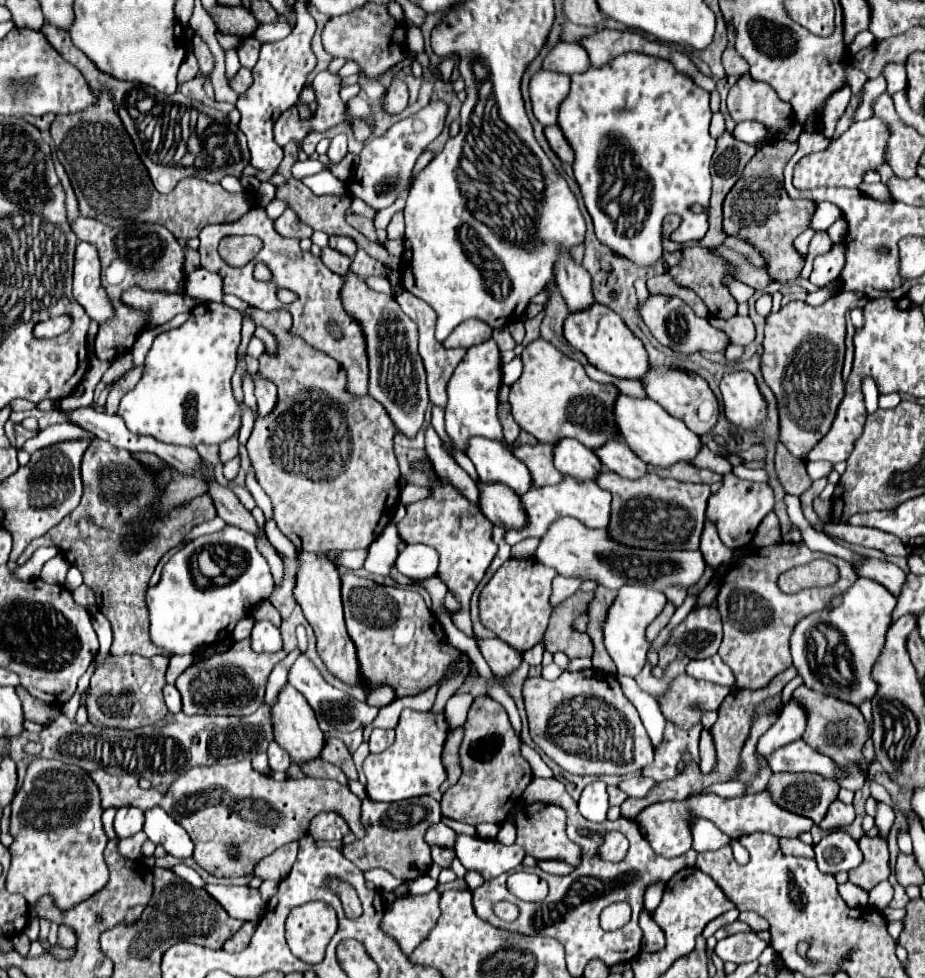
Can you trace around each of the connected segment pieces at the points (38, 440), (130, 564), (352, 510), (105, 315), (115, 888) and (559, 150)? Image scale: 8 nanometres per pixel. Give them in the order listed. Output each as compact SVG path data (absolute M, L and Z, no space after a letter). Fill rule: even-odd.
M56 424L56 426L48 426L42 432L38 432L34 438L30 438L24 444L24 450L28 452L36 452L38 448L44 448L48 444L56 444L56 442L64 442L64 440L78 440L80 436L88 436L88 432L80 432L80 428L76 428L74 424Z
M94 440L88 446L88 452L82 460L82 480L84 480L84 496L80 506L66 516L56 528L52 528L44 538L34 540L18 558L22 566L36 548L40 546L60 546L66 560L76 566L82 576L84 584L96 594L96 602L102 614L112 624L114 642L110 652L116 656L122 654L140 654L140 656L172 656L164 648L158 648L150 640L150 618L148 618L148 604L146 604L146 590L148 580L158 564L158 560L174 546L182 542L182 538L200 522L212 520L216 516L216 508L210 496L196 496L180 508L170 512L162 512L160 520L144 520L142 528L142 542L124 548L124 538L128 532L128 522L142 520L140 514L150 512L152 506L158 504L160 492L172 480L168 470L154 474L144 468L128 450L120 450L104 440Z
M254 308L246 312L254 318L258 326L264 326L268 332L276 336L278 346L288 344L288 352L278 348L276 354L264 352L260 356L258 372L276 384L278 400L274 410L268 416L256 418L256 424L246 448L250 454L252 466L256 470L258 484L272 500L274 520L278 522L278 528L286 534L286 538L296 548L298 574L296 574L296 586L294 586L294 600L302 608L308 624L316 634L318 654L336 678L352 686L362 686L358 664L356 664L356 648L344 626L344 612L342 612L342 600L340 600L340 574L336 566L330 566L326 552L368 548L386 528L386 524L392 520L394 510L400 502L400 486L398 486L400 468L398 468L398 462L394 456L394 444L392 444L396 426L392 424L392 420L388 420L384 406L376 402L370 394L354 396L348 392L346 370L334 358L312 348L302 338L290 334L292 316L288 312L284 310L264 312ZM310 414L340 414L340 418L324 418L314 428L310 428ZM310 448L314 448L316 454L324 454L322 462L330 464L330 468L326 466L326 472L316 474L318 476L316 480L310 478Z
M78 242L74 262L74 298L86 310L86 314L98 324L114 316L112 304L100 284L100 260L98 250L90 242Z
M114 838L112 842L108 842L108 846L104 850L104 858L106 858L106 864L110 868L110 882L94 898L84 900L84 902L80 902L78 906L74 906L70 910L60 910L54 904L52 896L44 896L44 898L38 900L36 908L32 908L32 916L46 918L46 920L52 920L52 922L58 922L58 924L66 924L66 926L72 926L76 930L76 934L78 934L78 946L76 946L76 952L74 952L76 962L78 962L78 958L96 958L96 956L100 956L100 944L98 944L100 934L104 930L114 928L122 920L126 920L128 924L136 922L140 918L140 914L144 912L146 904L152 898L152 892L154 892L152 870L140 860L124 858L118 852L118 840L120 838Z
M546 126L546 128L544 128L544 136L546 136L550 148L556 152L556 156L558 156L562 162L572 164L572 160L574 160L572 148L570 148L570 144L564 140L564 134L560 132L560 128L556 128L556 126Z

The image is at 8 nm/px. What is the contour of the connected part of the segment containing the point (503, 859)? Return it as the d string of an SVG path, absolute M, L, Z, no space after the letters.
M468 834L456 836L454 852L466 870L478 870L486 880L514 870L524 858L524 850L518 844L504 846L498 840Z

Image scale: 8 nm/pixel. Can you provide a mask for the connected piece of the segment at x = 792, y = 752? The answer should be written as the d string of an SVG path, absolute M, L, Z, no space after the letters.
M804 740L788 742L764 756L764 760L772 772L816 772L832 780L840 780L840 772L844 772L842 768L836 768L828 756L820 756L814 748L808 748Z

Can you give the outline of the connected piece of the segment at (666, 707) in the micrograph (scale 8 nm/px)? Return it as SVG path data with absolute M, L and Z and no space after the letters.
M680 674L662 694L662 716L678 728L688 730L700 722L700 716L696 716L696 704L704 704L704 708L718 710L730 690L732 688L728 686Z

